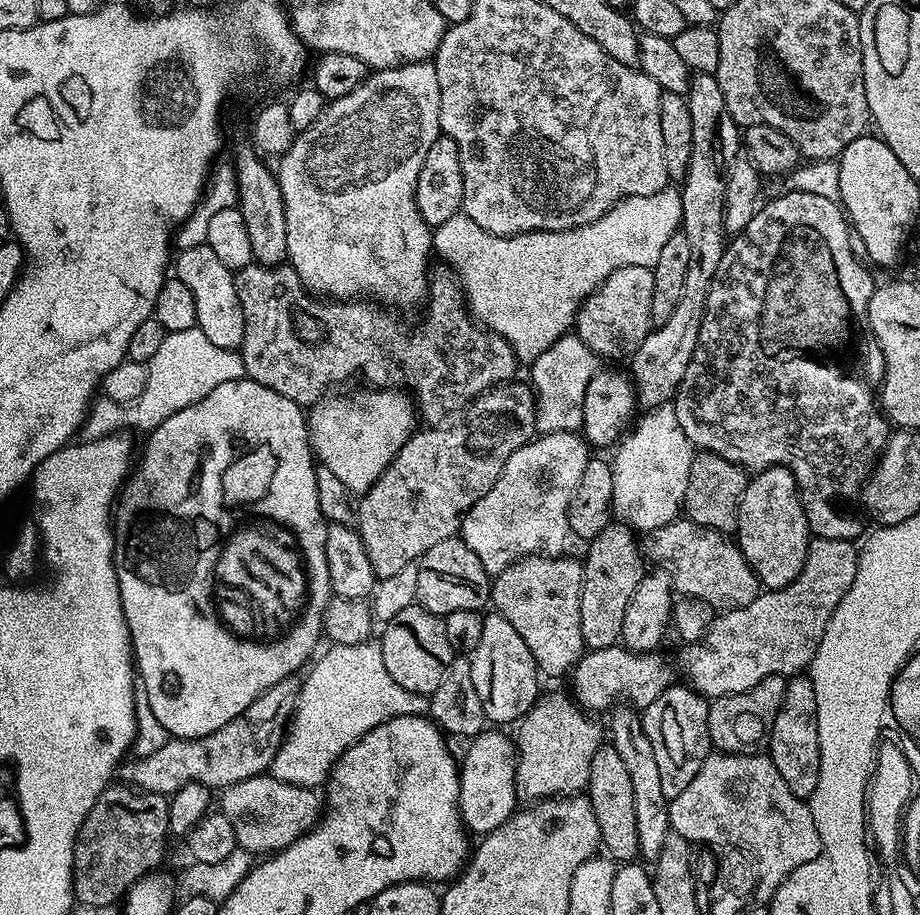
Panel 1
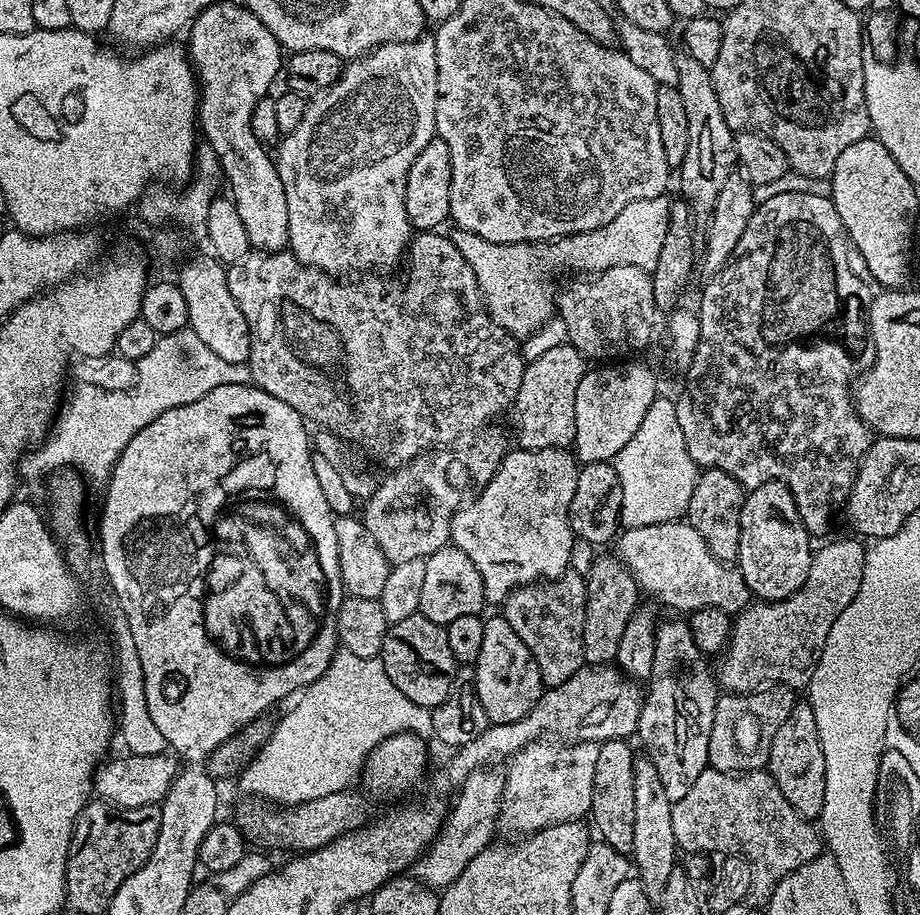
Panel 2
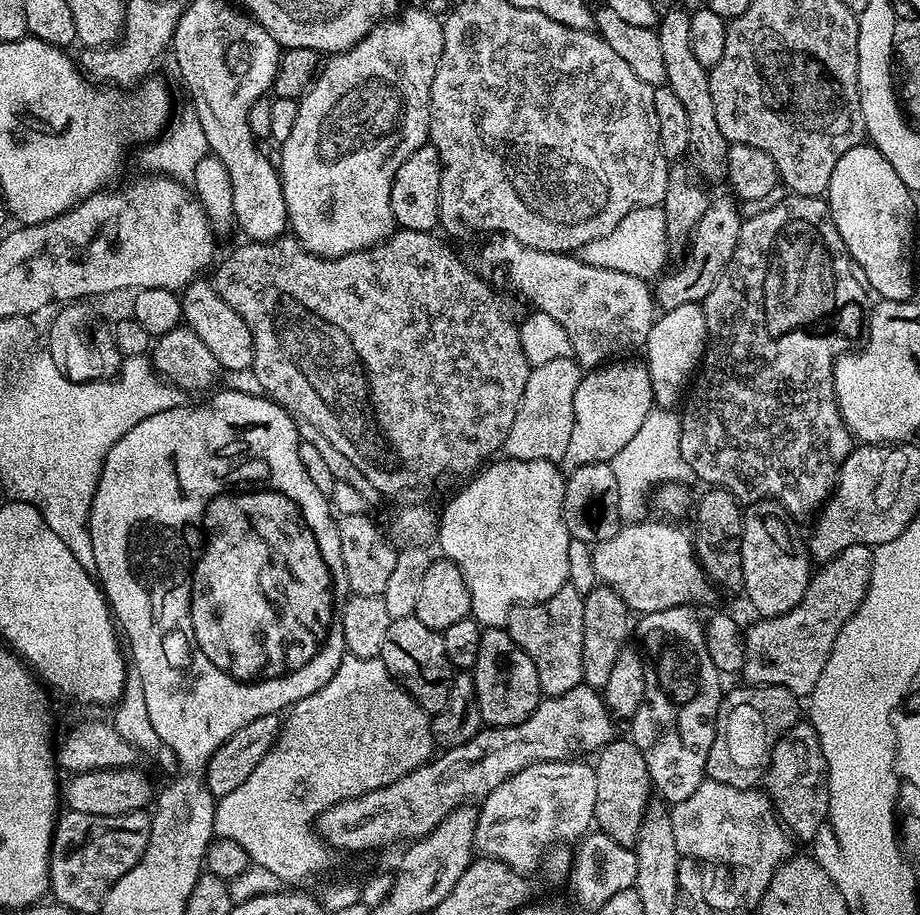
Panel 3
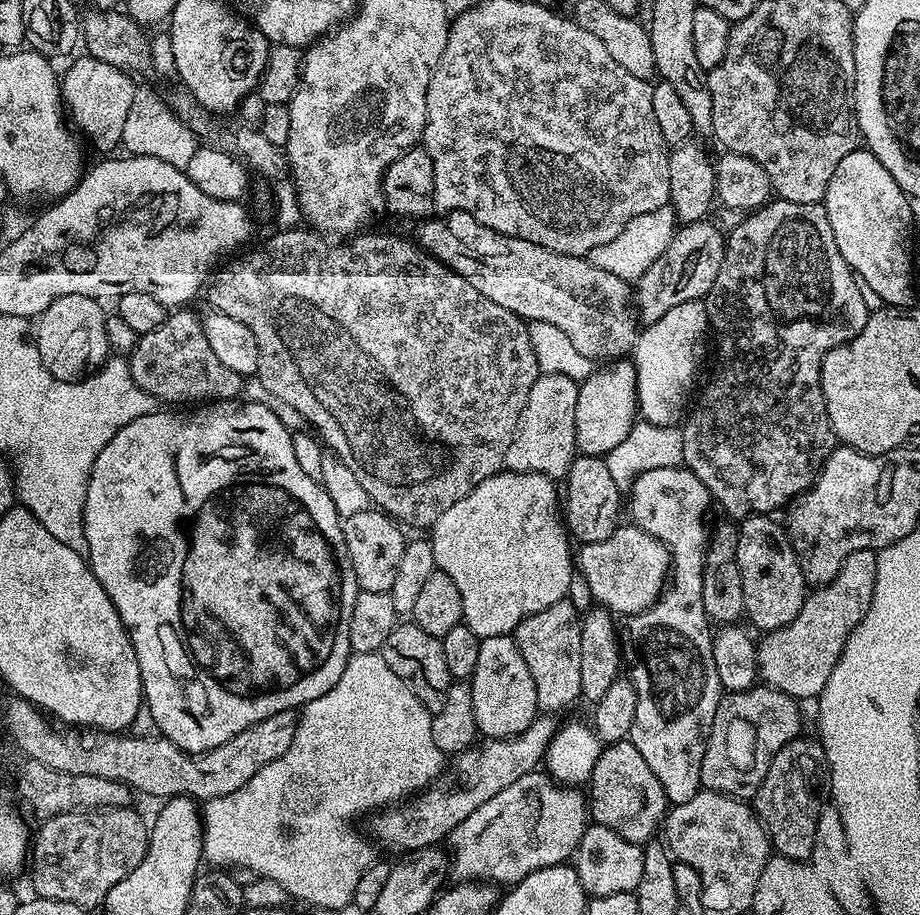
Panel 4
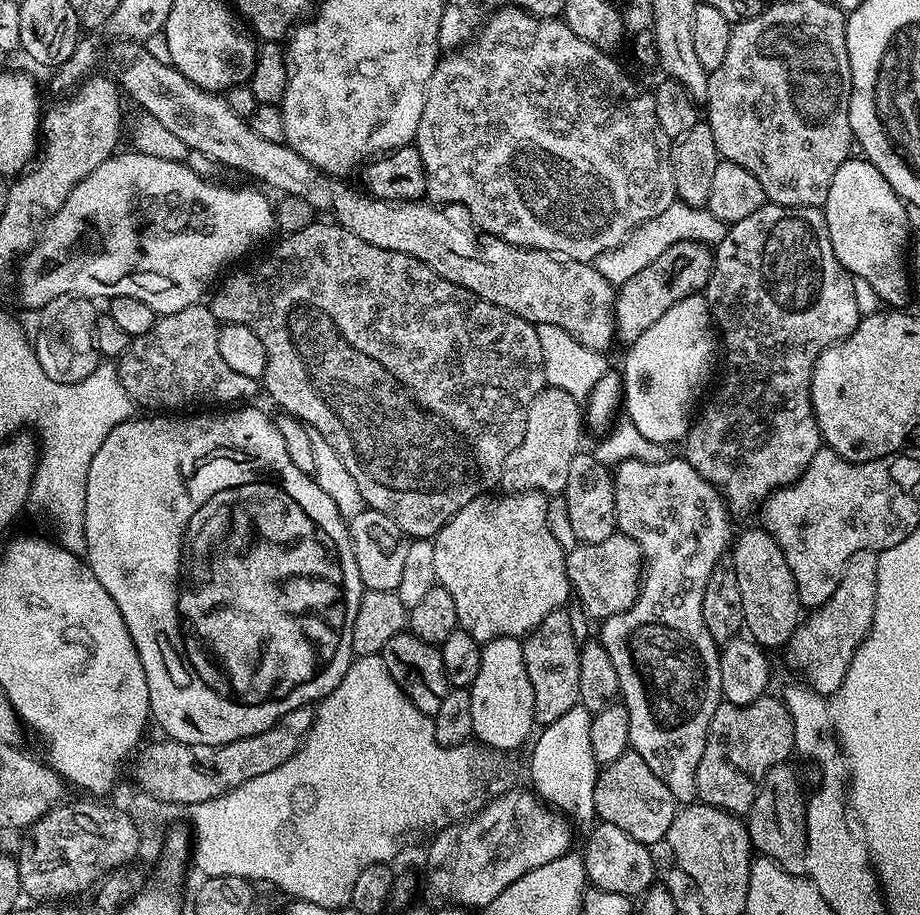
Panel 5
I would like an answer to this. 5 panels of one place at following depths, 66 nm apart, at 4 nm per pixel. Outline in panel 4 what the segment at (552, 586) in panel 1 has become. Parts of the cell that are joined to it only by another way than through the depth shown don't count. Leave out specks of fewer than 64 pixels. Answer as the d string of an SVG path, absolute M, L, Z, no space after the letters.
M565 598L554 602L554 606L546 610L538 610L538 614L530 614L516 627L514 633L518 650L522 650L522 658L526 658L530 678L534 678L534 686L538 690L538 709L544 714L557 714L563 708L570 707L575 700L581 699L582 612L570 601Z

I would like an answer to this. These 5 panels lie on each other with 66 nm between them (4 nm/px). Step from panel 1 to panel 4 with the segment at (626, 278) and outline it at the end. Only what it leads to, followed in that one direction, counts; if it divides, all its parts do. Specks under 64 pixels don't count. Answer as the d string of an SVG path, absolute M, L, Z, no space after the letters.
M453 212L447 219L444 219L448 221L436 219L428 218L415 225L415 243L419 244L425 252L429 252L434 259L441 260L450 270L462 274L462 278L466 278L466 282L470 282L470 286L474 286L474 290L478 290L478 294L483 294L485 298L490 298L490 302L498 302L498 306L502 306L502 310L510 310L515 316L519 316L525 322L537 320L538 322L550 322L550 326L558 326L558 330L562 330L562 334L566 334L566 338L570 338L570 342L578 350L578 354L586 354L586 358L590 358L593 362L616 361L627 357L635 349L638 335L638 317L634 311L634 288L629 281L618 278L618 274L609 274L606 270L598 270L598 266L594 266L583 256L558 254L554 250L546 250L534 242L526 242L522 238L498 234L494 230L482 226L482 222L475 220L469 212Z

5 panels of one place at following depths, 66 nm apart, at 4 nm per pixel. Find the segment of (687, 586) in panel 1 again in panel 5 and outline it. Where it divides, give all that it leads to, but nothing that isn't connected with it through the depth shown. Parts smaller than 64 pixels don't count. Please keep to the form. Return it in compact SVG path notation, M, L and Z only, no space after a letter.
M619 534L606 538L606 542L594 542L593 544L575 545L576 549L569 551L566 555L566 574L568 575L569 589L580 599L580 604L584 607L584 612L588 616L593 616L596 622L603 622L619 612L625 612L631 604L636 603L636 593L642 579L642 557L640 547L635 540L628 536Z

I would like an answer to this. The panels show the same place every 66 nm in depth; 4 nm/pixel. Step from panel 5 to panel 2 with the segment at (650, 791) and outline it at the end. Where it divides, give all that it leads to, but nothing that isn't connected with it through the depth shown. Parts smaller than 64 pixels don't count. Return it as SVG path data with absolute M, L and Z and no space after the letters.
M627 739L606 740L600 744L598 762L594 766L594 794L590 813L591 827L601 841L614 850L631 853L634 846L634 762L637 757Z

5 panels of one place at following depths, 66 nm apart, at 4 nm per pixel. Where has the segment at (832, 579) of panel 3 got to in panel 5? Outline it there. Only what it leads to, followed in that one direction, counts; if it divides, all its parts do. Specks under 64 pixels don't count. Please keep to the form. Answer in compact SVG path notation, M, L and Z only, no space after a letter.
M869 550L859 552L848 559L844 567L844 575L840 578L838 590L830 594L830 598L822 607L809 611L797 624L792 639L788 641L787 651L792 651L792 660L801 672L808 687L818 695L831 698L836 695L842 678L846 678L846 670L865 638L874 618L874 606L878 594L878 562L877 553Z

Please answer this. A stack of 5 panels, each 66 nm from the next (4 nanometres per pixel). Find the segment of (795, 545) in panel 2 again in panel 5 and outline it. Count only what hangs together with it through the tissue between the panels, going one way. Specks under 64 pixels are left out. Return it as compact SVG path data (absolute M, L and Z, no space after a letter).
M755 527L746 529L741 536L739 533L730 548L730 562L738 574L738 590L742 590L744 628L761 648L783 649L802 619L802 605L794 586L794 574L790 574L778 542L763 527Z

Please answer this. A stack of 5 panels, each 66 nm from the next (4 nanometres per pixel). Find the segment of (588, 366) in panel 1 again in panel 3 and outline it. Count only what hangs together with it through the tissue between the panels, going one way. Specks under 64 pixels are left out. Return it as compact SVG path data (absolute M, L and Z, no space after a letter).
M556 358L529 371L522 402L514 414L514 426L510 426L510 434L504 439L503 451L511 459L563 461L570 444L574 394L581 377L582 369L572 358Z

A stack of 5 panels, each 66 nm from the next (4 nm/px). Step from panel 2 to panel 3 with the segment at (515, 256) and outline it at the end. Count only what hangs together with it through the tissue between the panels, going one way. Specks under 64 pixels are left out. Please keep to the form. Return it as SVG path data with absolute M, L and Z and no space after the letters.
M663 207L636 208L606 238L598 238L586 247L579 249L578 255L590 266L602 266L606 270L618 270L634 274L634 278L651 281L665 271L664 260L669 259L668 239L666 238L666 218Z

